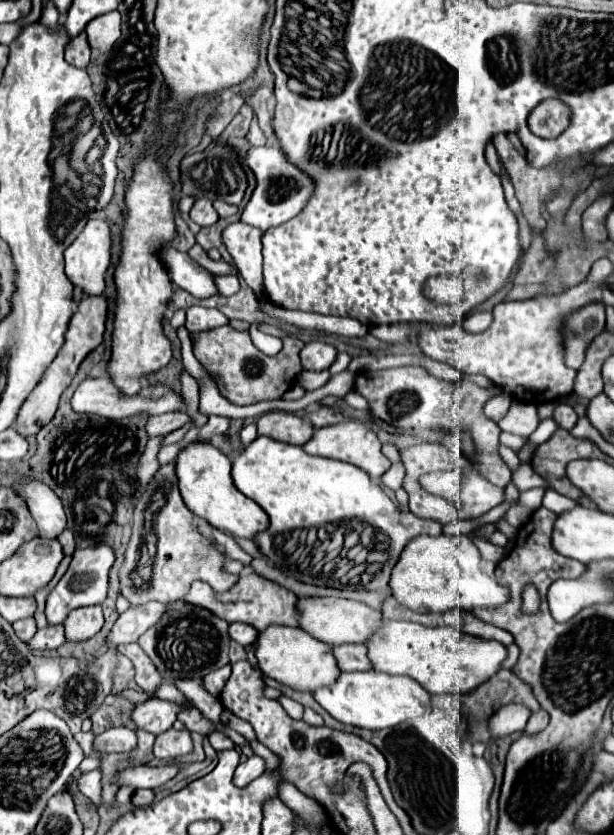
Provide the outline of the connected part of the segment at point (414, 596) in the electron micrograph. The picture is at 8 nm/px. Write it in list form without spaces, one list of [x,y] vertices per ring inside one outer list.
[[[418,535],[414,537],[404,551],[400,553],[398,563],[392,569],[392,579],[390,579],[390,589],[392,595],[406,607],[418,613],[444,613],[454,607],[460,607],[462,611],[472,611],[474,607],[496,607],[508,601],[508,589],[498,585],[492,577],[484,575],[480,569],[480,553],[472,539],[468,535]]]

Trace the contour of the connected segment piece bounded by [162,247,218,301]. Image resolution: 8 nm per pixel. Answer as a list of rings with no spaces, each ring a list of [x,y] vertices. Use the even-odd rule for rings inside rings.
[[[166,247],[162,249],[162,261],[166,261],[172,281],[184,291],[188,291],[192,297],[206,301],[218,295],[218,287],[214,281],[216,275],[198,265],[188,253],[180,253],[174,247]]]

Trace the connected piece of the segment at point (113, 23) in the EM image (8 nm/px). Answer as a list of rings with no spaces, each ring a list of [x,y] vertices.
[[[104,13],[102,17],[94,17],[94,21],[90,21],[84,29],[88,33],[88,43],[94,49],[100,51],[110,51],[114,47],[114,43],[120,37],[120,13]]]

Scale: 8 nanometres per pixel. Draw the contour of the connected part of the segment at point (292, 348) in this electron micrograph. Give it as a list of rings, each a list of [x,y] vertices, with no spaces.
[[[222,325],[216,329],[208,329],[202,333],[194,333],[194,355],[204,365],[210,375],[218,375],[222,381],[222,395],[234,405],[252,405],[258,401],[278,399],[284,391],[288,391],[302,371],[300,365],[300,349],[302,341],[298,337],[284,337],[282,351],[274,357],[258,351],[250,339],[248,331],[236,331],[230,325]]]

